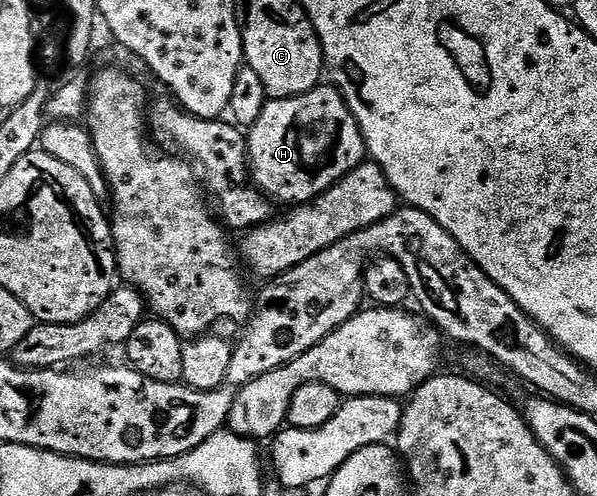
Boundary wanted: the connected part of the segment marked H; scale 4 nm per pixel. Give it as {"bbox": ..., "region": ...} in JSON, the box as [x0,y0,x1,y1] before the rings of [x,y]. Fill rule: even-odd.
{"bbox":[248,84,367,204],"region":[[[319,84],[315,90],[295,98],[276,98],[267,101],[260,120],[248,130],[248,149],[250,152],[250,173],[255,186],[271,200],[279,203],[308,204],[319,198],[325,190],[341,180],[345,174],[367,161],[366,141],[360,132],[354,113],[342,98],[342,93],[330,84]]]}

